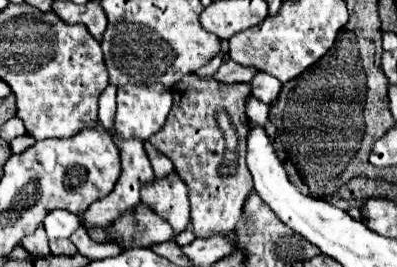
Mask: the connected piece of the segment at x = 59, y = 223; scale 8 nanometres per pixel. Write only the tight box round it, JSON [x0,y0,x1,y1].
[44,210,80,240]

